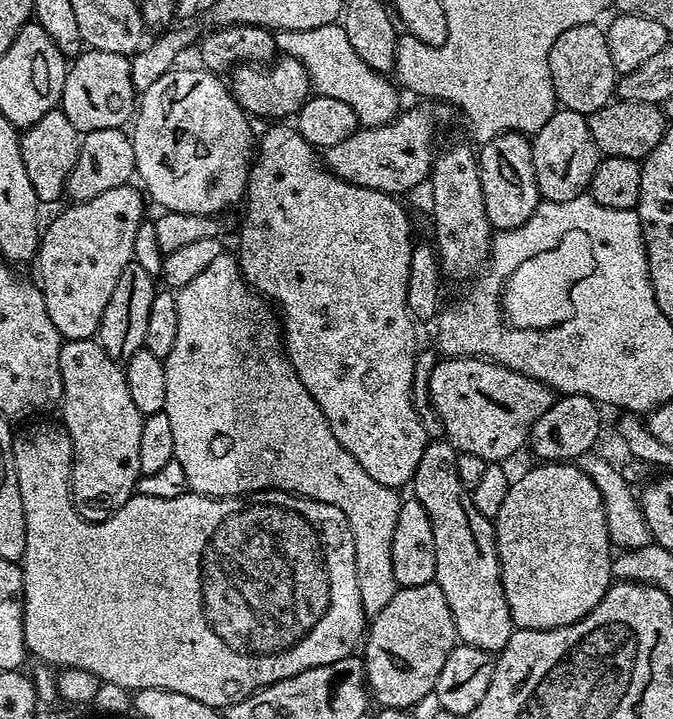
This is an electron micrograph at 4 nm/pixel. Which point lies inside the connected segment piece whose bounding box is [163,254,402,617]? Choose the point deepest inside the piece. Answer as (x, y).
(242, 421)

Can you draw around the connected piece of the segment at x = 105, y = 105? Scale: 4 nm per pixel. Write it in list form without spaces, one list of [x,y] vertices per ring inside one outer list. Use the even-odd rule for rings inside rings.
[[[88,48],[81,51],[68,65],[58,107],[66,114],[66,118],[70,118],[70,126],[82,134],[94,130],[124,128],[133,119],[138,107],[131,59],[122,54],[106,54],[106,50]]]

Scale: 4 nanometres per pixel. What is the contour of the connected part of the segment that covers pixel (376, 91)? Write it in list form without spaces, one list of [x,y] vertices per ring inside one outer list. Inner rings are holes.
[[[339,23],[319,26],[314,30],[277,31],[275,38],[281,53],[291,54],[308,69],[311,87],[319,95],[342,98],[342,102],[352,107],[361,125],[380,127],[395,119],[401,111],[400,96],[396,93],[397,85],[358,56],[358,50],[349,45],[350,38],[346,38],[346,30]]]

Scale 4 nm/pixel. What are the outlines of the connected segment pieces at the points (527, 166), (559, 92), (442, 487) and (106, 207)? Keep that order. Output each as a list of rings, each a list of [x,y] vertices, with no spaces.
[[[503,132],[479,149],[478,159],[486,218],[493,229],[507,230],[525,224],[542,203],[534,174],[531,139],[523,132]]]
[[[584,23],[564,30],[550,48],[548,65],[551,84],[561,107],[589,116],[611,103],[618,73],[611,61],[607,31],[599,23]]]
[[[429,439],[422,462],[418,462],[418,470],[412,475],[410,491],[430,514],[436,551],[434,583],[446,594],[459,643],[498,654],[510,642],[514,625],[500,577],[496,530],[489,517],[478,514],[471,491],[458,478],[457,455],[447,439]]]
[[[131,183],[114,186],[114,190],[102,190],[98,198],[69,203],[69,208],[58,213],[49,224],[47,221],[43,229],[38,253],[38,283],[41,292],[44,293],[46,314],[50,314],[54,330],[58,330],[58,334],[64,340],[91,340],[99,333],[102,310],[106,310],[110,294],[114,294],[118,274],[122,274],[122,270],[126,270],[126,266],[133,263],[134,234],[138,234],[138,226],[145,223],[146,216],[145,197],[139,187],[132,187]]]

